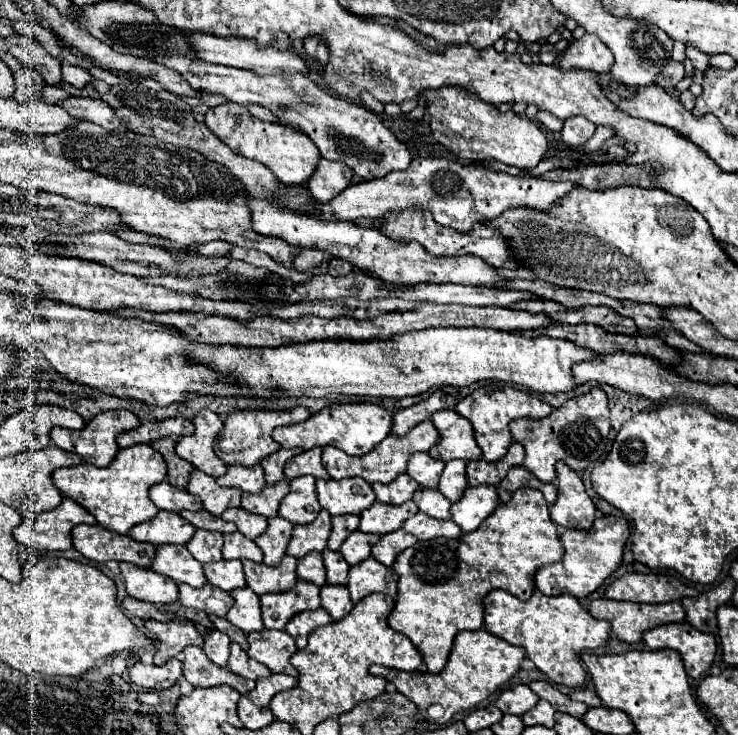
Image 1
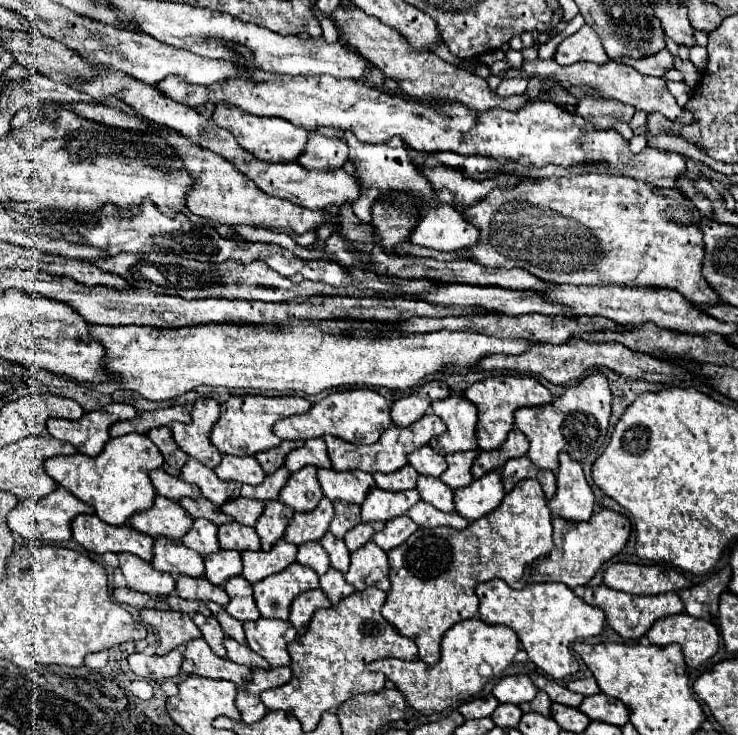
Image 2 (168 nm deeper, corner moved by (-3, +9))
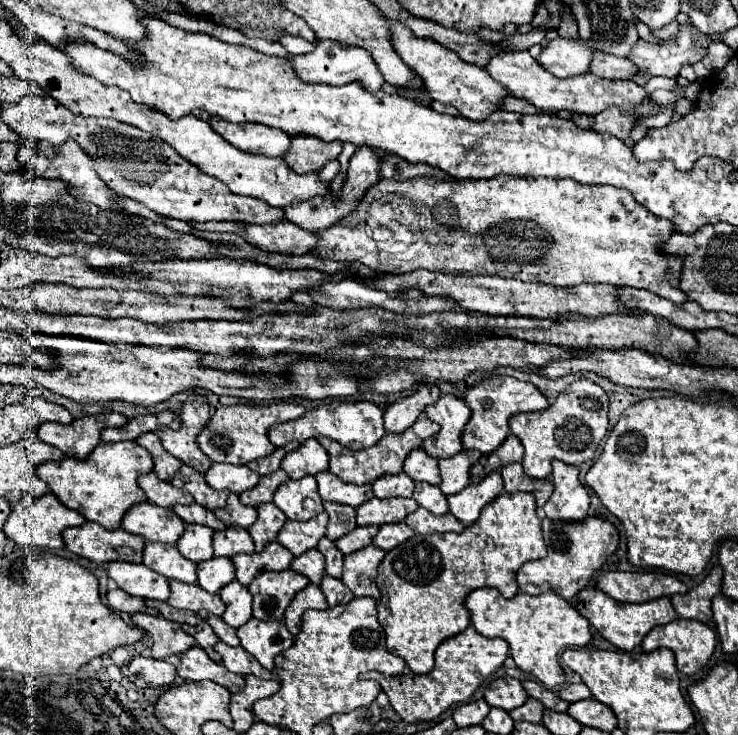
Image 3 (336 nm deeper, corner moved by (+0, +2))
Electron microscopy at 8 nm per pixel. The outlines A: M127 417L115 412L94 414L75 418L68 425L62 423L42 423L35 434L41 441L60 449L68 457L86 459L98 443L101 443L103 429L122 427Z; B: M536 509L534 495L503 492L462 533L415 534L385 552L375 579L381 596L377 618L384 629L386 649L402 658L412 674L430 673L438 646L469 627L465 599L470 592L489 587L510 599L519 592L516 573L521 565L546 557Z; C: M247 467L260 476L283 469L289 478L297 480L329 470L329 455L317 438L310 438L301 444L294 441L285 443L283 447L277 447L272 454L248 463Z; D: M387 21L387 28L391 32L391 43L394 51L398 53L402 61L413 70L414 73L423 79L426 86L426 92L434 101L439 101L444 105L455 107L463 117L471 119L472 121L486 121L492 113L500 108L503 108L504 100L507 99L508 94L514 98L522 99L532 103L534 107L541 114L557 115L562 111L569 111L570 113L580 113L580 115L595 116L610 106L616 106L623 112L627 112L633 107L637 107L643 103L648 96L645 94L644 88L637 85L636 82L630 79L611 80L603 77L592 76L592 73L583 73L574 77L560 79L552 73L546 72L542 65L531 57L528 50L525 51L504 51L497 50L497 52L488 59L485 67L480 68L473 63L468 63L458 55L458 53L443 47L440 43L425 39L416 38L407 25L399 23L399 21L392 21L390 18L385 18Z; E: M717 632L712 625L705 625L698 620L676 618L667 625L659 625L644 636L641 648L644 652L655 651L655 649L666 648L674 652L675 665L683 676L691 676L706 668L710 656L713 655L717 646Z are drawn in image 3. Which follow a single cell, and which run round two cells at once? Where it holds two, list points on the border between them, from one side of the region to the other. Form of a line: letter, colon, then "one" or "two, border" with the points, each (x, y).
A: one
B: one
C: two, border (299, 445), (283, 458), (280, 464), (281, 468)
D: two, border (482, 68), (495, 80), (509, 93)
E: one

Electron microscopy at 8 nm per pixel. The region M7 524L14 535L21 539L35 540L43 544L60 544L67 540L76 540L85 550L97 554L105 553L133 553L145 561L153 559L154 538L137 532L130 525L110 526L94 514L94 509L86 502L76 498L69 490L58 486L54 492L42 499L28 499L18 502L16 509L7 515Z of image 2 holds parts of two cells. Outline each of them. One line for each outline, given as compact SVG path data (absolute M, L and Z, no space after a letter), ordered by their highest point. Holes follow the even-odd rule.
M58 486L54 492L42 499L28 499L18 502L16 509L11 510L7 515L7 524L14 535L21 539L35 540L43 544L60 544L63 541L72 540L71 522L78 514L92 514L94 509L86 502L76 498L69 490Z
M78 514L71 522L72 538L85 550L97 554L133 553L145 561L153 559L154 538L130 525L110 526L92 514Z

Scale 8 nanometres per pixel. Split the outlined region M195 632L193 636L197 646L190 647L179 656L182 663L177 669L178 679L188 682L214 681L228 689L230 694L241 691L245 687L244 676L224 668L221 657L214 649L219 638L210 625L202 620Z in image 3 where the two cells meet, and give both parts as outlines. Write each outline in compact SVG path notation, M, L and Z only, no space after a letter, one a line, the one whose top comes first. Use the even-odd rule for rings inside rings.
M203 621L196 626L196 633L194 633L194 640L199 647L204 649L205 653L208 654L208 657L216 663L221 663L221 657L218 652L214 649L217 641L219 641L216 633L210 628L210 625L206 621Z
M190 647L179 657L182 661L177 669L180 681L214 681L214 683L228 689L230 694L237 693L245 687L244 676L231 673L224 668L224 664L214 662L202 647Z

